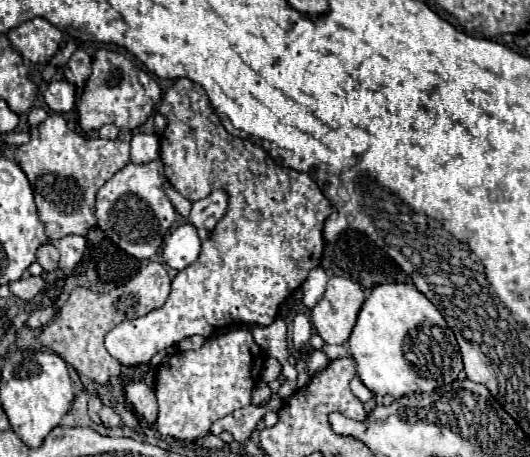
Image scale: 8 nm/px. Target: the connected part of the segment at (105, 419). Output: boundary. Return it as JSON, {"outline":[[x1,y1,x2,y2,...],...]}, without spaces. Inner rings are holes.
{"outline":[[102,406,98,416,100,416,100,420,102,420,102,424,106,428,116,428,120,424,120,416,118,416,118,412,112,406]]}

